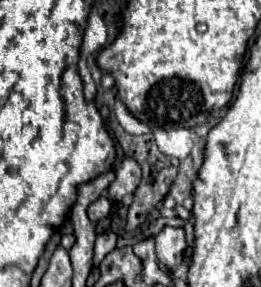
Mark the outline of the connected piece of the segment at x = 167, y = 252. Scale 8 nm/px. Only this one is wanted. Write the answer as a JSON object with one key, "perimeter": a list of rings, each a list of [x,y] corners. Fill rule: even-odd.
{"perimeter":[[[165,226],[157,236],[157,258],[169,270],[177,270],[183,262],[183,248],[185,248],[185,232],[181,228]]]}

